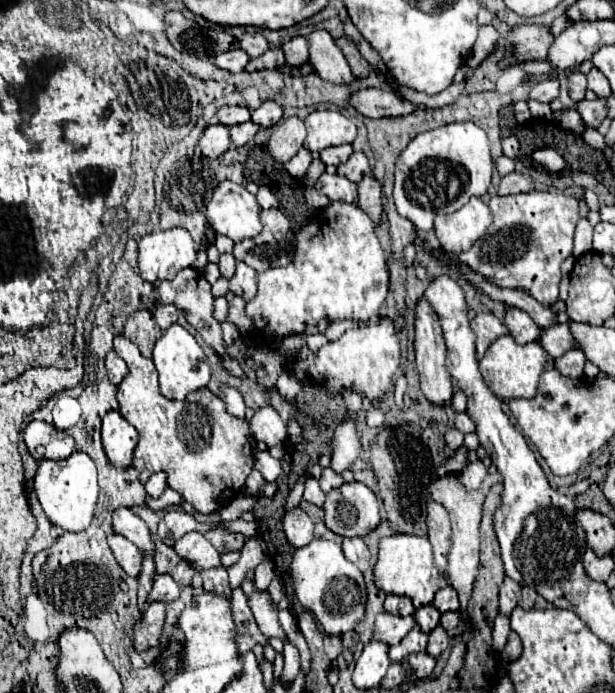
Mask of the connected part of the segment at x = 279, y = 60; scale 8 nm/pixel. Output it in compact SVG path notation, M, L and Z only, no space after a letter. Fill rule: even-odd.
M271 47L267 49L263 55L251 59L247 63L247 71L257 71L257 69L279 69L281 65L285 65L285 55L279 47Z

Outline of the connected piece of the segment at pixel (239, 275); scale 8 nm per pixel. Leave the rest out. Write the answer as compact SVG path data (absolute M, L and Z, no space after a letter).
M237 263L237 271L233 275L233 279L229 281L229 291L237 297L243 297L245 301L253 299L257 293L257 285L255 285L255 269L251 269L245 263Z

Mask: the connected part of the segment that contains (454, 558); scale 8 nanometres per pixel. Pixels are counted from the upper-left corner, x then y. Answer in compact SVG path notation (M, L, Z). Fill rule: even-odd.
M451 473L451 475L445 475L445 477L437 479L433 485L429 485L431 499L441 503L451 517L453 533L451 533L451 549L449 549L449 555L447 555L447 573L449 573L451 587L459 593L461 611L467 609L469 595L471 595L473 589L473 581L475 581L475 575L477 575L477 565L479 565L479 523L481 523L483 499L485 499L487 491L499 481L503 481L499 473L487 475L477 491L465 491L465 487L461 487L461 479Z

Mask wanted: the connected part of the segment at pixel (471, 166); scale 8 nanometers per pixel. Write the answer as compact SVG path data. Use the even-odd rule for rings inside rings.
M467 121L449 123L417 135L399 155L395 167L395 207L409 219L417 231L431 231L437 215L449 215L461 209L471 197L483 197L491 185L493 159L487 133Z

